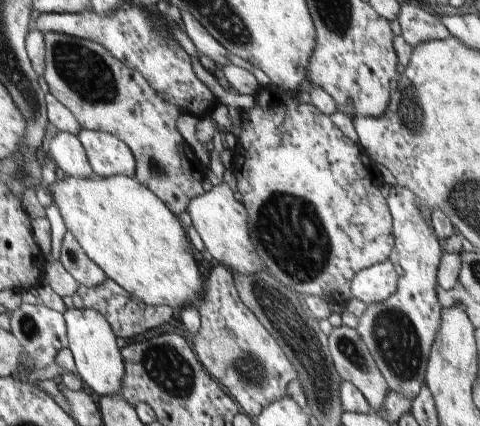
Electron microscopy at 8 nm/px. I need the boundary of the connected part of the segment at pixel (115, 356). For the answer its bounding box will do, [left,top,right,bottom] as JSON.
[63,306,125,401]

